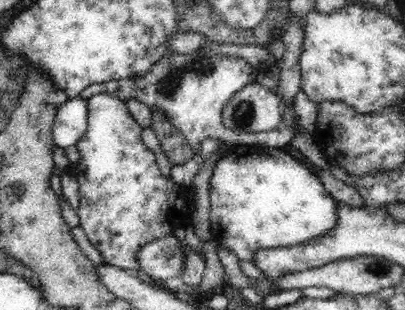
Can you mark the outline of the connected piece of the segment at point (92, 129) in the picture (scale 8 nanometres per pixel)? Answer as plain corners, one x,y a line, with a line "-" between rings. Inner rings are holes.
99,93
87,98
85,102
88,103
87,129
75,144
81,158
78,170
83,172
77,177
80,206
75,211
80,217
79,226
106,263
131,272
141,270
136,260
138,250
168,234
174,235
178,228
192,224
188,199
184,198
184,189
187,186
176,184
172,177
166,178
162,174
154,152
142,141
140,137
142,128
131,115
124,98

